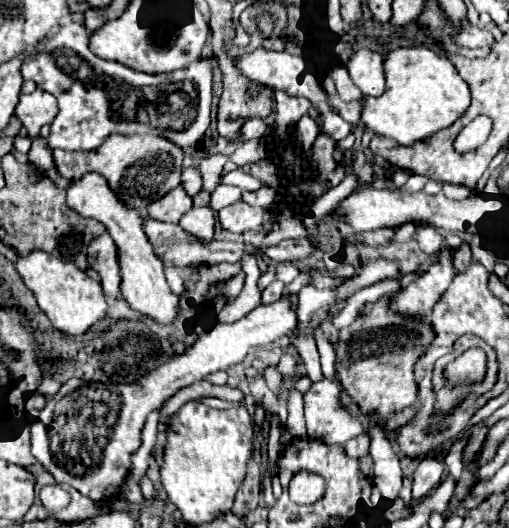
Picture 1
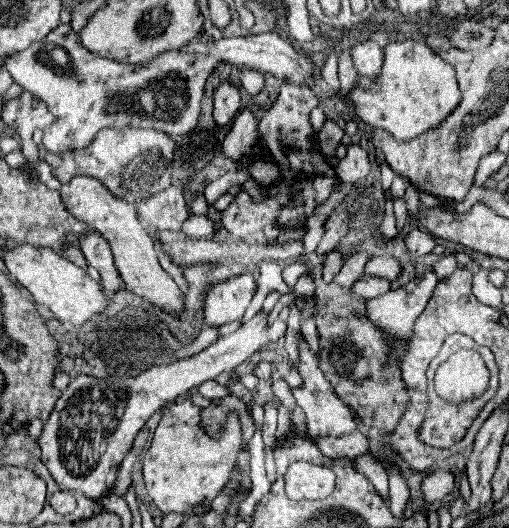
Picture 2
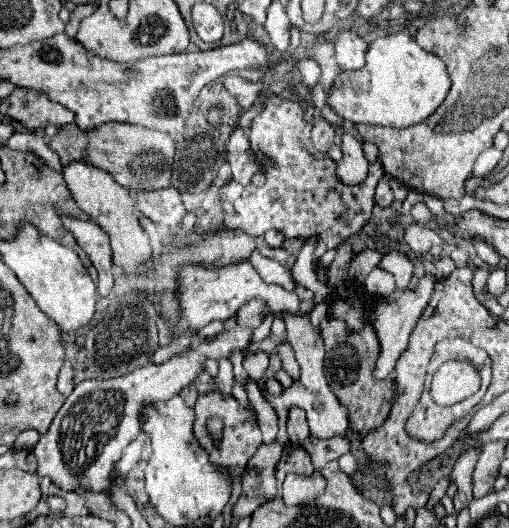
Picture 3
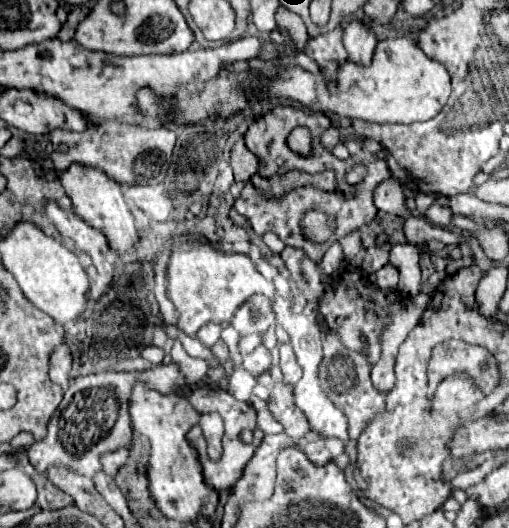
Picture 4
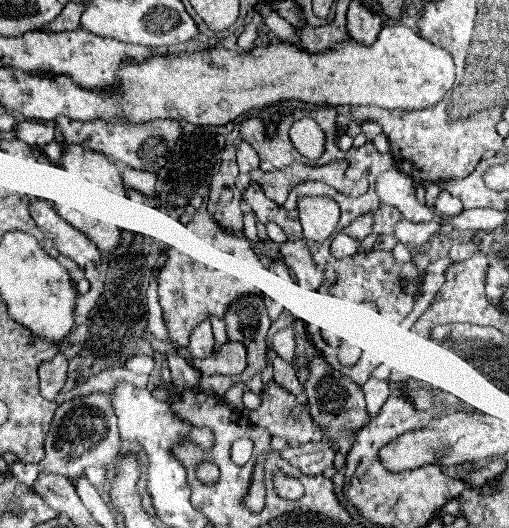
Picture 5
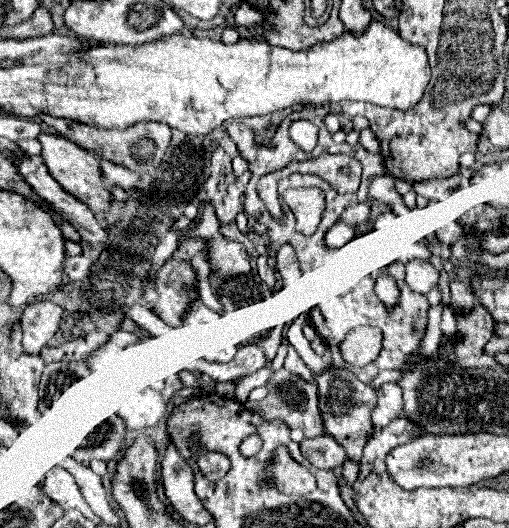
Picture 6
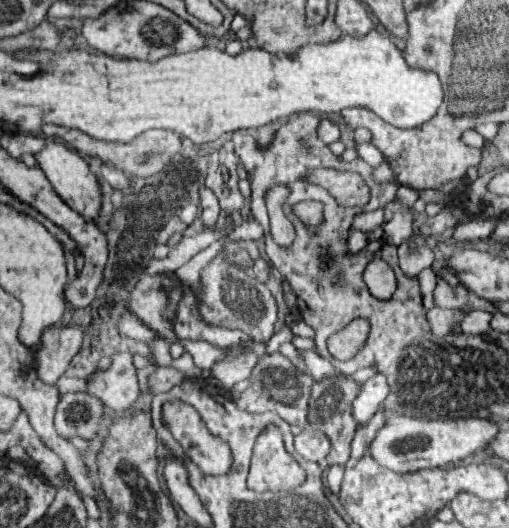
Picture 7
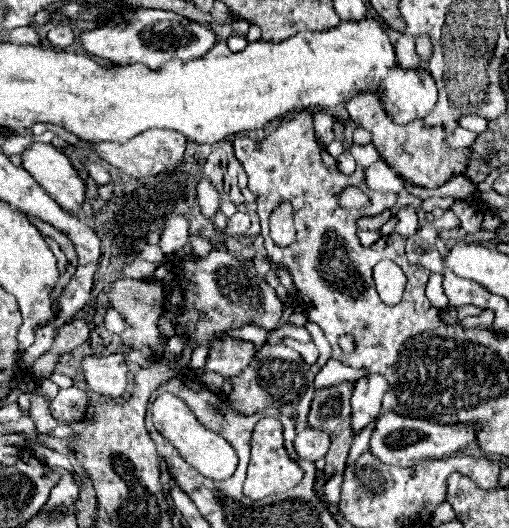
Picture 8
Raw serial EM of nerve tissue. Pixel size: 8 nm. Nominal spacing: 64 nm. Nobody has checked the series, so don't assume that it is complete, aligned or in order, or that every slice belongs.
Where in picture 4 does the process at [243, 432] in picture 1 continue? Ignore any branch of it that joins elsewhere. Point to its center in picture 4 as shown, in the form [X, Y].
[177, 484]

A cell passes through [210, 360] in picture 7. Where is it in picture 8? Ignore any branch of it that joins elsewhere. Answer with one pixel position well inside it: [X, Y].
[201, 354]

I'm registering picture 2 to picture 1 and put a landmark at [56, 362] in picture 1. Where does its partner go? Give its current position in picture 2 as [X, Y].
[61, 360]

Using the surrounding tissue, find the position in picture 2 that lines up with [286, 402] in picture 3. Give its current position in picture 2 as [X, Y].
[285, 400]

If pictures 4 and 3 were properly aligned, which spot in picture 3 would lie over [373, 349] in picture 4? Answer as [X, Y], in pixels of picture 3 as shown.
[373, 347]

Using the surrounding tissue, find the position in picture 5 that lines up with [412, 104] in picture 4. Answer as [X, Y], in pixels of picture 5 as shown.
[418, 90]

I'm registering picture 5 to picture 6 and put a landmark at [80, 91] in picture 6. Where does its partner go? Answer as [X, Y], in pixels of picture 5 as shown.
[97, 92]

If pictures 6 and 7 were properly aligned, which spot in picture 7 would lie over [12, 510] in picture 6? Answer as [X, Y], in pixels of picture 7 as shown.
[5, 492]

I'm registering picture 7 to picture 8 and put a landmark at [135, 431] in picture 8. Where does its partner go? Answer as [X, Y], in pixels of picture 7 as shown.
[137, 434]

